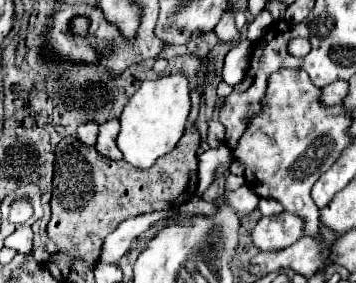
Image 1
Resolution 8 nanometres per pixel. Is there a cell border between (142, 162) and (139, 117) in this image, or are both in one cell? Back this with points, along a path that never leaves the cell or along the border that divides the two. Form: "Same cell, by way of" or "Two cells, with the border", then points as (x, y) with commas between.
Same cell, by way of (142, 140)

